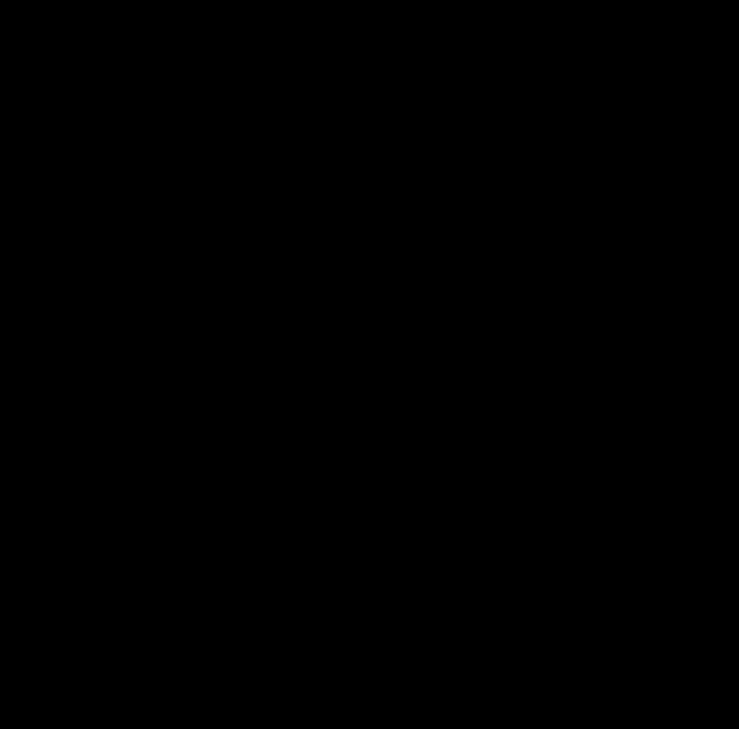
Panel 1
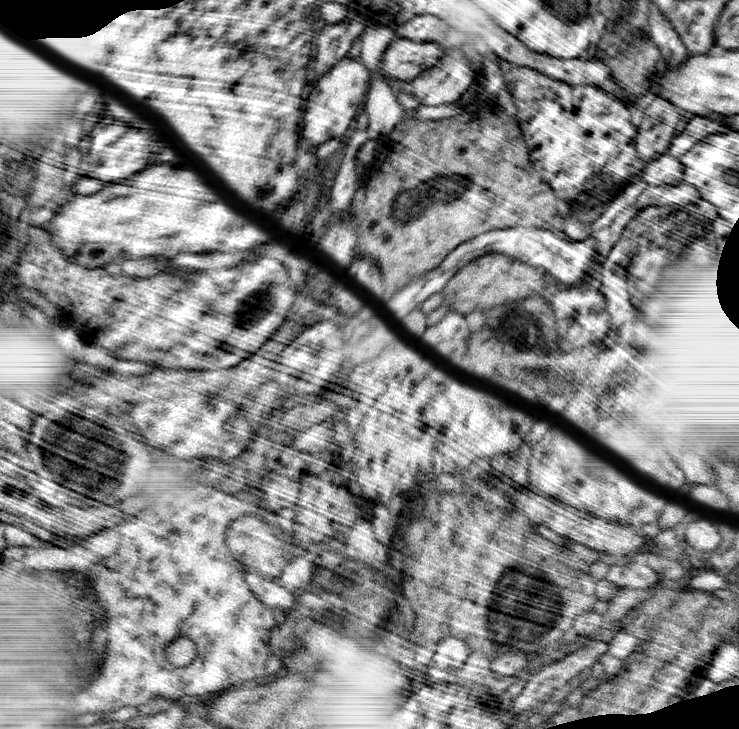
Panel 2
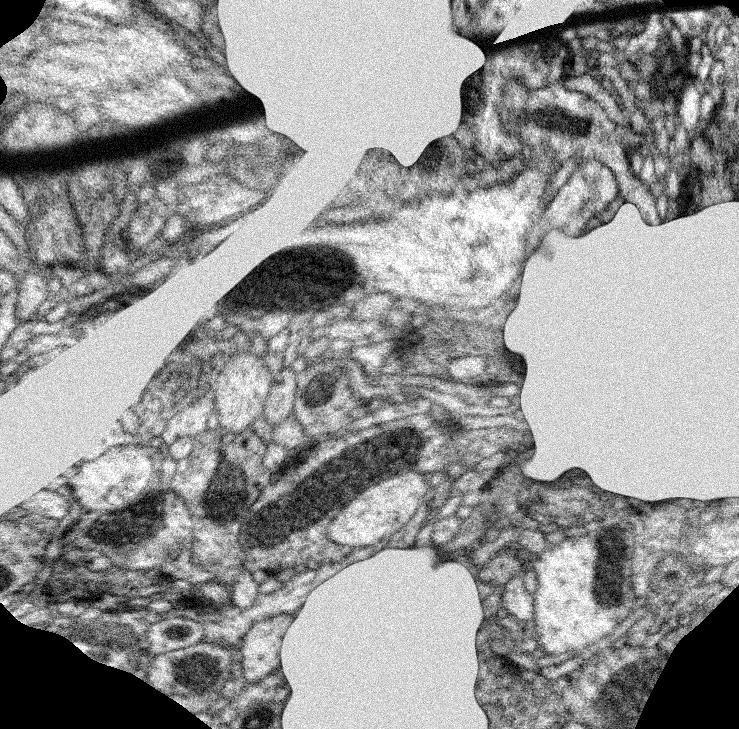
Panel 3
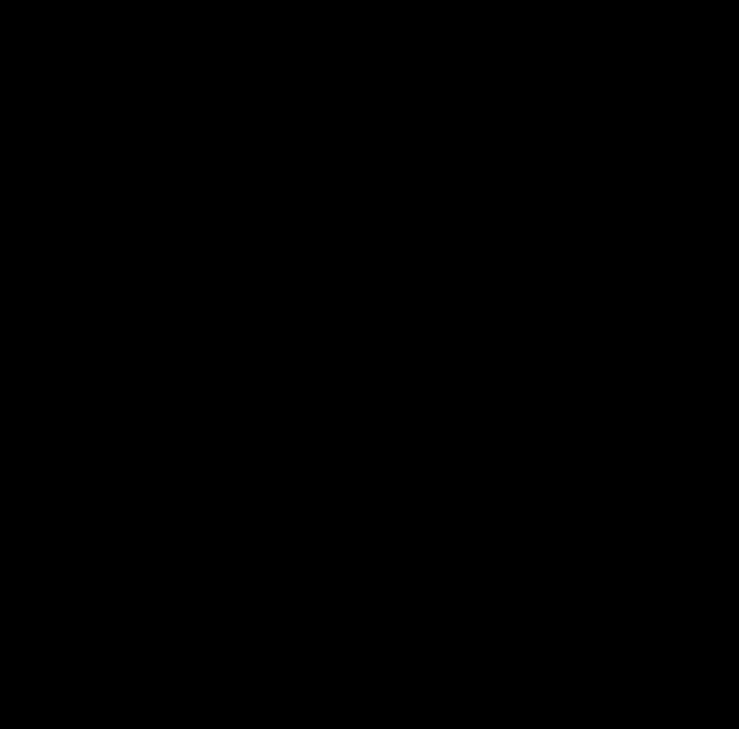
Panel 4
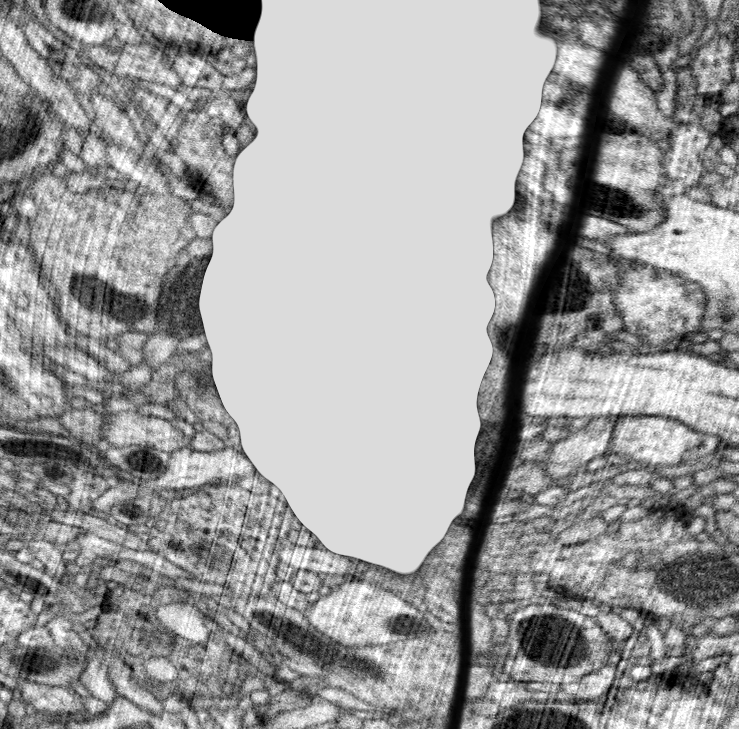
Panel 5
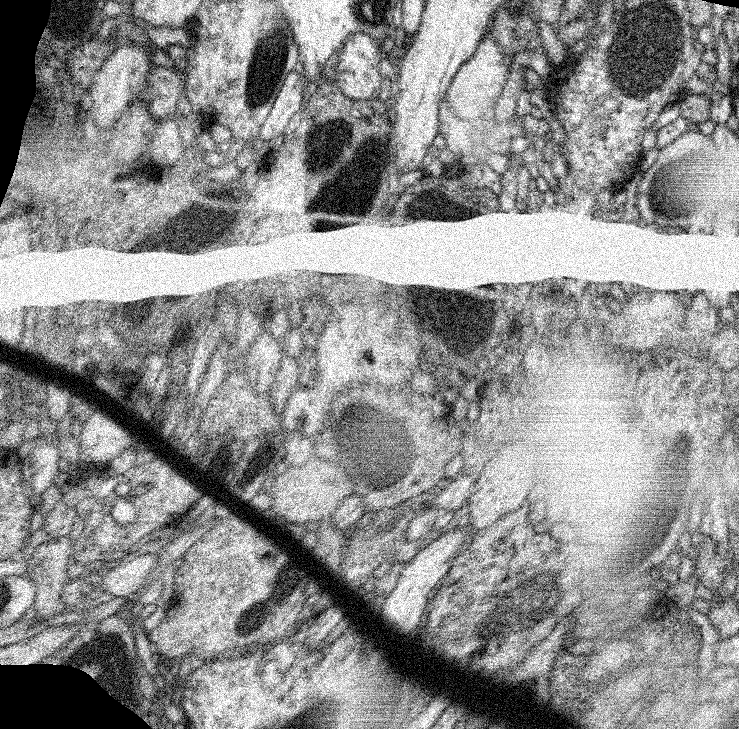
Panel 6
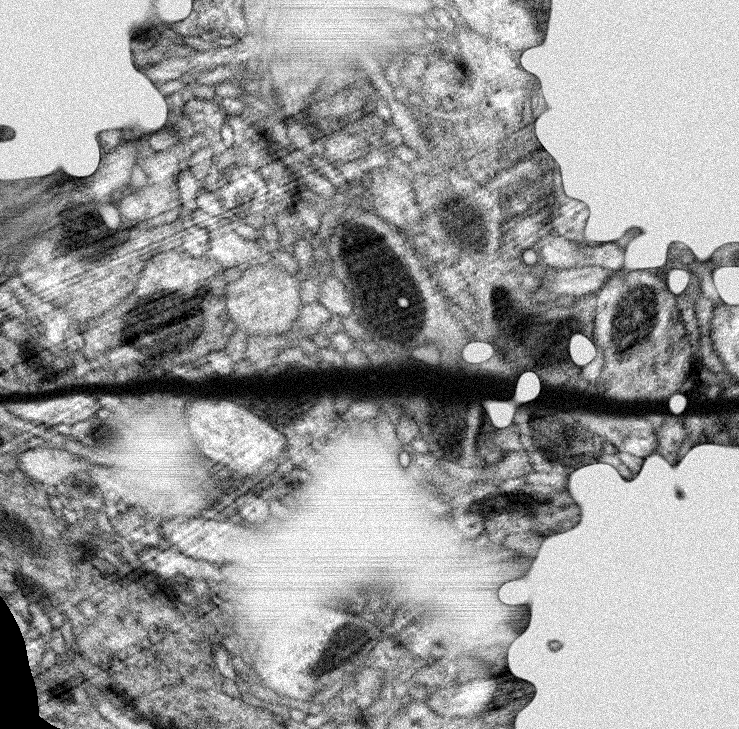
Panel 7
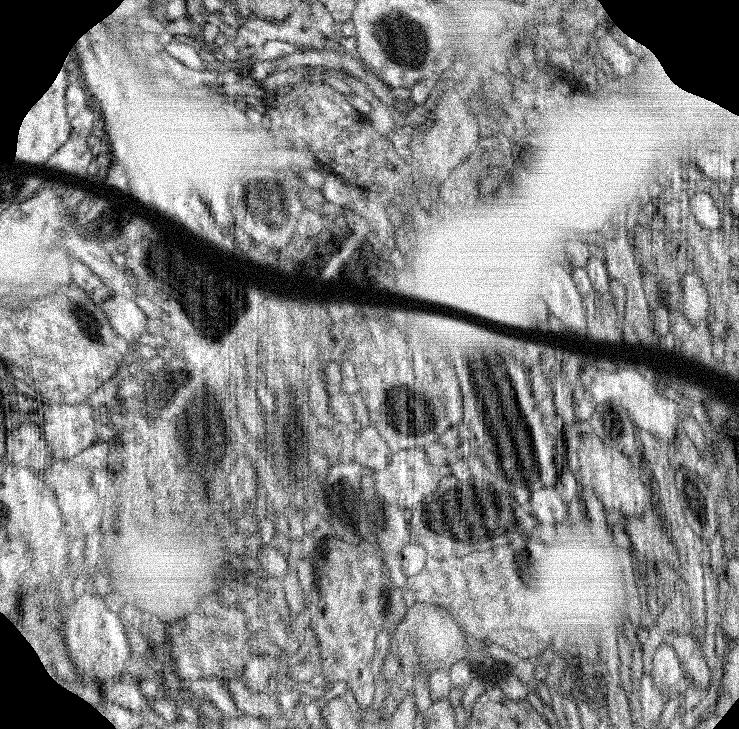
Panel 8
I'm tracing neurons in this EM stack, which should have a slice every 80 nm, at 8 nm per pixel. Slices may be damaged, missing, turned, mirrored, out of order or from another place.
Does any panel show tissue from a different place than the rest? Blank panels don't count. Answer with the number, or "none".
2

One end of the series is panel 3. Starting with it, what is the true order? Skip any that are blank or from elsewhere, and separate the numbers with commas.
3, 7, 8, 5, 6

